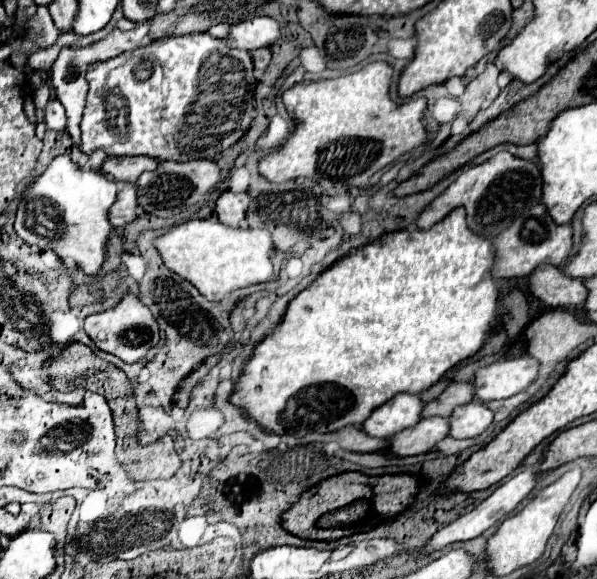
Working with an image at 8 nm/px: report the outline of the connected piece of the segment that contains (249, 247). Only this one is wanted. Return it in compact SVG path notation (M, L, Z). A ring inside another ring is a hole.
M192 218L154 238L154 248L166 268L186 278L208 300L222 300L226 294L272 280L272 238L268 230L230 228L216 218Z

